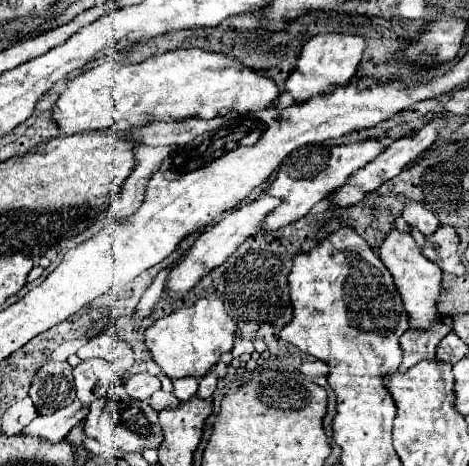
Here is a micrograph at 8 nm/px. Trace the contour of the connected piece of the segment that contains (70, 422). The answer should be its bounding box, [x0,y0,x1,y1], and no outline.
[22,400,90,442]

